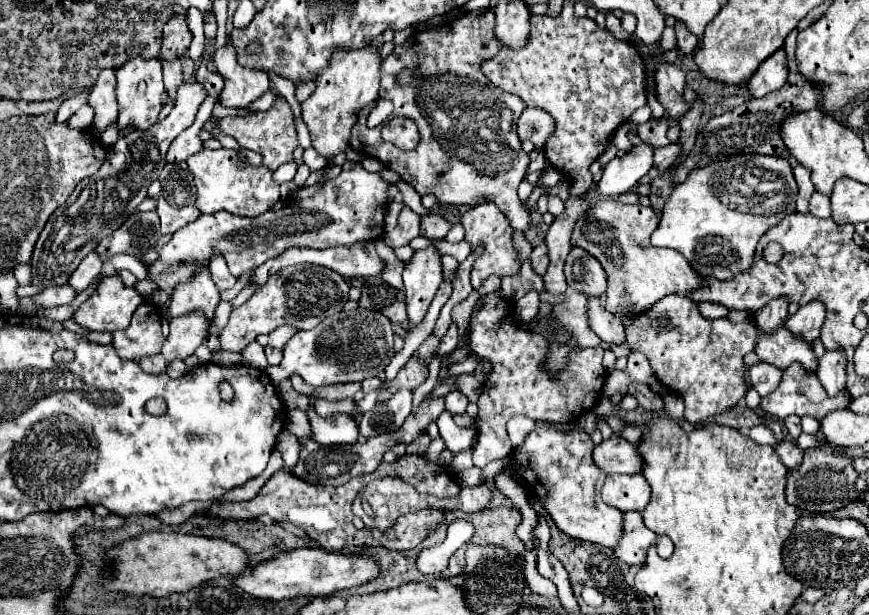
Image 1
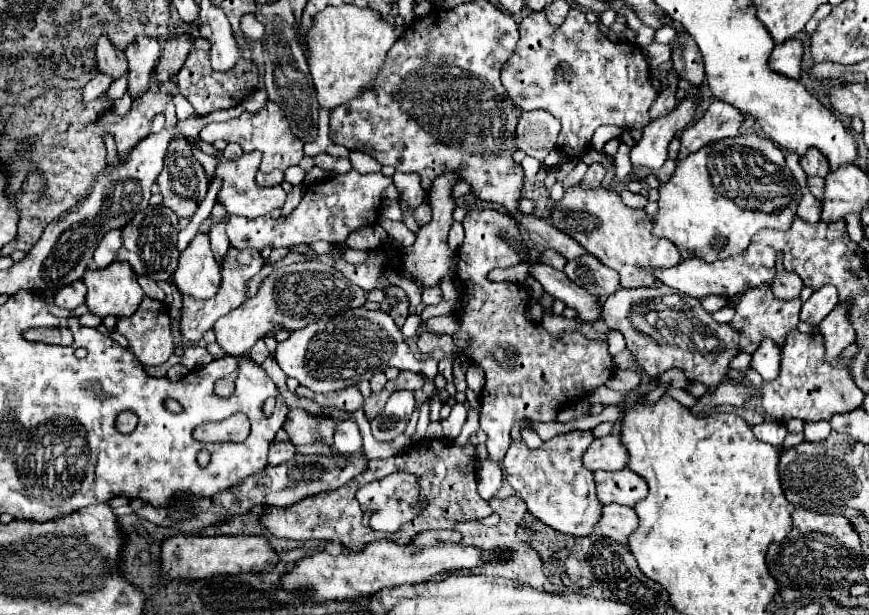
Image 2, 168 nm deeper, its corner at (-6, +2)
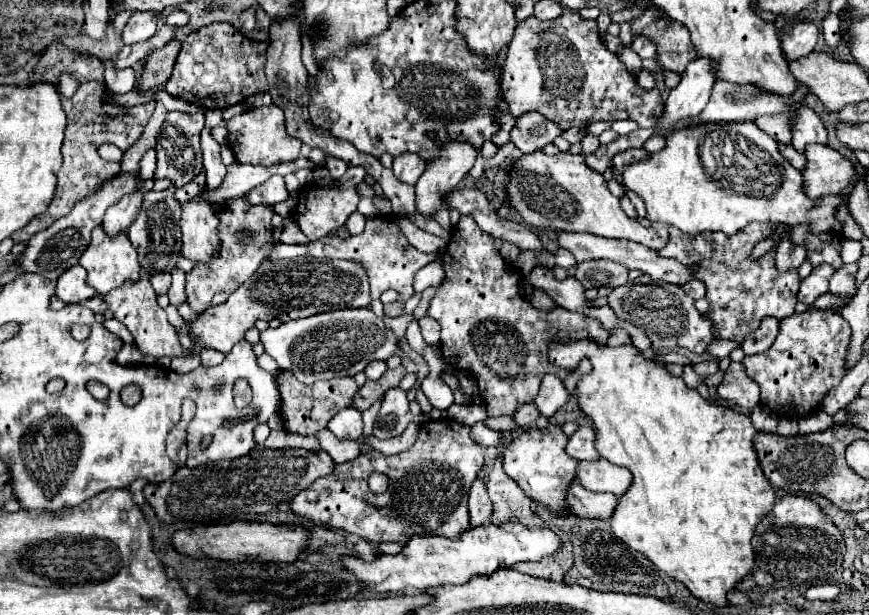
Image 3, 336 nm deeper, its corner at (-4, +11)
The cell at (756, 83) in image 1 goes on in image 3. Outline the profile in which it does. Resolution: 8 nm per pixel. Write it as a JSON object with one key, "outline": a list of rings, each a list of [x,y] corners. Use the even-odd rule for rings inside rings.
{"outline":[[[811,22],[793,26],[787,34],[781,36],[781,50],[783,50],[785,58],[789,62],[793,62],[793,60],[803,58],[809,52],[813,52],[813,46],[817,44],[817,36],[819,36],[819,30]]]}

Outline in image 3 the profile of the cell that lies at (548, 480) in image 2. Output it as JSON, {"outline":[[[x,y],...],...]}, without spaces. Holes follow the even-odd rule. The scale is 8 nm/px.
{"outline":[[[557,424],[557,426],[547,426],[545,430],[527,430],[523,434],[519,434],[505,450],[505,456],[503,456],[503,468],[505,472],[519,484],[519,488],[537,504],[545,506],[553,516],[561,518],[561,516],[571,516],[571,510],[569,510],[569,504],[567,504],[567,492],[571,488],[571,484],[575,482],[577,478],[577,460],[567,456],[565,452],[565,446],[567,446],[567,440],[569,436],[563,432],[563,428]]]}

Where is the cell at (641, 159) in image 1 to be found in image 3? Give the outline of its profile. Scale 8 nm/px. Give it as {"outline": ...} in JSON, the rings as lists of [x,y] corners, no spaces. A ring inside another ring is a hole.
{"outline":[[[707,58],[691,60],[681,74],[679,86],[671,90],[663,114],[657,120],[657,128],[671,132],[683,118],[699,116],[703,106],[709,102],[713,82],[715,78],[711,78],[711,66],[707,66]]]}

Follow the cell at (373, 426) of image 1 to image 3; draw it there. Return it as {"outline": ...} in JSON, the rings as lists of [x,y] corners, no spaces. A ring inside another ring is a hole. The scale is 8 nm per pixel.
{"outline":[[[399,386],[387,390],[381,410],[377,414],[375,420],[375,428],[373,428],[373,436],[379,440],[387,440],[393,436],[399,436],[407,424],[415,420],[411,410],[409,410],[409,400],[407,400],[407,392],[401,390]]]}

